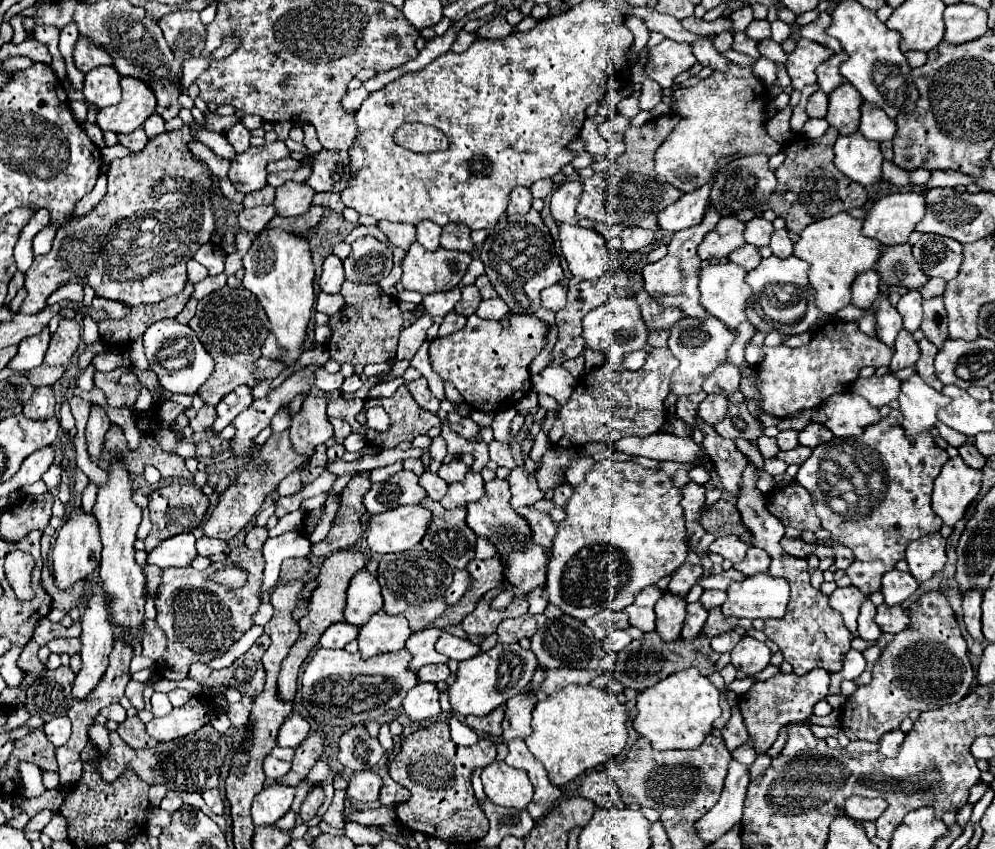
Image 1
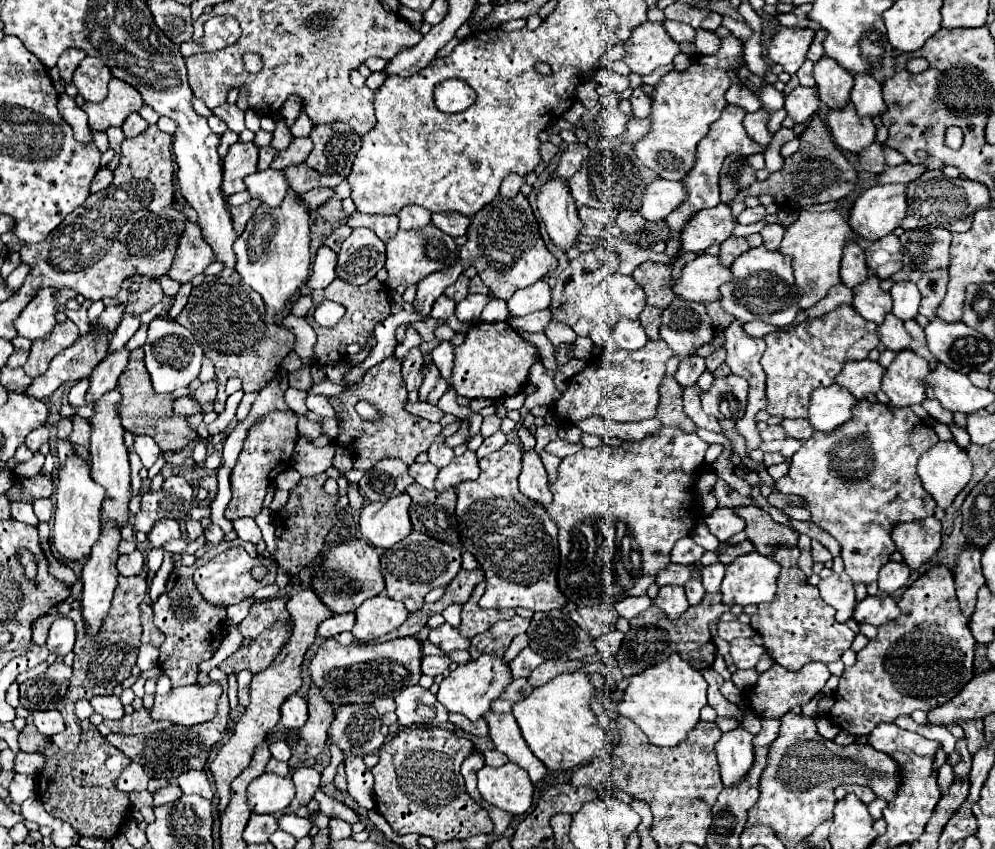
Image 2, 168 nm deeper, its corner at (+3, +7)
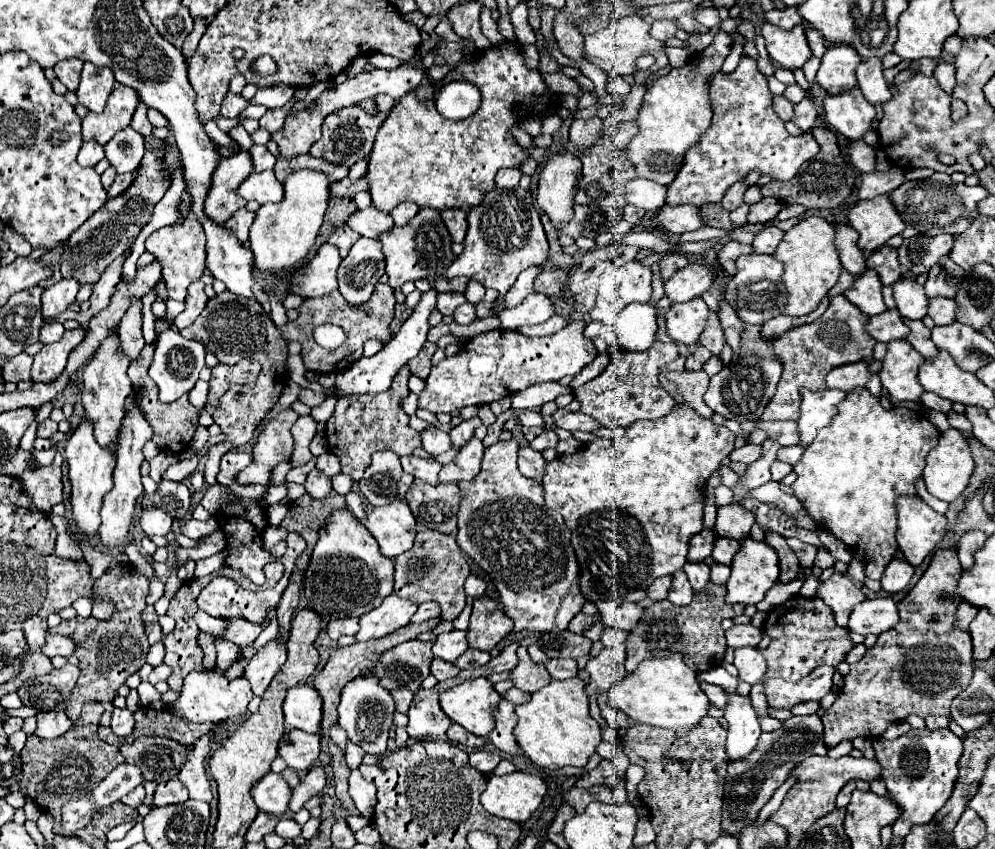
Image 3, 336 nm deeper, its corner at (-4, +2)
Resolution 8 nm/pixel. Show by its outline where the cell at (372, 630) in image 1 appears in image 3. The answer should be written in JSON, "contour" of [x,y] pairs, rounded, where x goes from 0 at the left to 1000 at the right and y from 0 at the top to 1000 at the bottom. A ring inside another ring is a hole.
{"contour":[[[393,698],[383,708],[381,715],[377,715],[375,720],[361,727],[361,743],[359,743],[357,753],[371,755],[371,753],[387,750],[387,748],[407,739],[413,731],[417,720],[419,720],[417,710]]]}

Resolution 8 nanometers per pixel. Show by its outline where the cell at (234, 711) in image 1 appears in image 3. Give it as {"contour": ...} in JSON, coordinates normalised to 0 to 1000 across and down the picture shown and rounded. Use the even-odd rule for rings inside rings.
{"contour":[[[288,748],[272,753],[266,762],[262,762],[246,783],[246,797],[254,809],[256,819],[264,819],[266,812],[270,809],[272,800],[284,783],[288,774]]]}

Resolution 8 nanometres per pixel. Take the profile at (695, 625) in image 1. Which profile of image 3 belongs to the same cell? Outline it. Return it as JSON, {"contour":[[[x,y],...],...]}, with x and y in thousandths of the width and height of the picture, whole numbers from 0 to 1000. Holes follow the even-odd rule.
{"contour":[[[688,663],[686,673],[690,675],[694,691],[698,698],[703,698],[711,687],[713,687],[713,668],[709,663]]]}

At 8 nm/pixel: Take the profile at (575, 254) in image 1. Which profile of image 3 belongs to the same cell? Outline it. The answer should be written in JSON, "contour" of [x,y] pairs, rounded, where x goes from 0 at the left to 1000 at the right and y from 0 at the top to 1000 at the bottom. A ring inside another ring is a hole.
{"contour":[[[574,178],[556,180],[542,204],[540,239],[552,253],[554,263],[564,270],[576,256],[576,232],[584,190]]]}

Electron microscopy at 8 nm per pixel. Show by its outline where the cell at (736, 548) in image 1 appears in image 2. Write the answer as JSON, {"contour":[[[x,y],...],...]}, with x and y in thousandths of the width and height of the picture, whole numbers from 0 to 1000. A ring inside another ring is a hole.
{"contour":[[[720,598],[712,610],[710,620],[726,638],[748,624],[748,612],[742,610],[734,598]]]}

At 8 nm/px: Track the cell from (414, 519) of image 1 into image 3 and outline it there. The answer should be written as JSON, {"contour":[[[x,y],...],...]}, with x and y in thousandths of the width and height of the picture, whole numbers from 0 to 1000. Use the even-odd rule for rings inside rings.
{"contour":[[[407,588],[385,597],[375,597],[367,611],[367,621],[381,637],[383,654],[391,658],[397,658],[413,647],[419,628],[417,609]]]}

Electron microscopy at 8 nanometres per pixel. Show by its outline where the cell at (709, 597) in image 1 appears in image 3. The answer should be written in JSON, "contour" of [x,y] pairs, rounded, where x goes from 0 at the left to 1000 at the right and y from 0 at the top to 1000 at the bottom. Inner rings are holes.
{"contour":[[[717,663],[715,665],[715,684],[721,689],[729,689],[733,682],[733,665],[725,665],[725,663]]]}

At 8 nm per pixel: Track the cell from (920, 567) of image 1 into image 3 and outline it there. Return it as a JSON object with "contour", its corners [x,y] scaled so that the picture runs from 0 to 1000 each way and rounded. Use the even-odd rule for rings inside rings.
{"contour":[[[924,583],[902,588],[902,640],[916,665],[926,665],[950,630],[952,611],[938,602]]]}

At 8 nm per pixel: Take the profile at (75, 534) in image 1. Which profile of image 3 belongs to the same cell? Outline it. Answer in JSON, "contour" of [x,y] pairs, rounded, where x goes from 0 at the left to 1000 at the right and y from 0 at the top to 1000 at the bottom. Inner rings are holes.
{"contour":[[[83,491],[77,505],[69,512],[65,522],[65,536],[69,543],[69,567],[71,567],[71,597],[79,628],[91,630],[97,628],[102,618],[99,600],[104,585],[112,578],[114,571],[114,552],[116,552],[116,531],[114,527],[104,527],[95,519],[93,498],[89,491]]]}

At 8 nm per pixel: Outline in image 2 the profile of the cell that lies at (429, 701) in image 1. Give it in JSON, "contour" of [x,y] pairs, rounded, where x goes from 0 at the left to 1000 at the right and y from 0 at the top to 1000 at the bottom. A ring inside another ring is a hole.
{"contour":[[[422,806],[418,808],[410,808],[408,813],[404,813],[398,822],[398,841],[400,841],[400,850],[404,855],[412,855],[412,853],[426,853],[430,850],[426,843],[420,841],[420,834],[426,829],[426,832],[434,832],[438,836],[438,843],[432,848],[434,853],[442,855],[446,850],[450,850],[450,836],[438,824],[438,820],[424,810]]]}

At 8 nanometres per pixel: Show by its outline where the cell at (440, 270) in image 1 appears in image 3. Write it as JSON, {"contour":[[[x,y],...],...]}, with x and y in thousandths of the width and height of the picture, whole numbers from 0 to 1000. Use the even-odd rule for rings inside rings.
{"contour":[[[423,244],[421,251],[409,265],[393,267],[393,274],[385,274],[381,284],[389,310],[391,336],[395,340],[403,340],[407,331],[419,331],[423,326],[441,326],[457,305],[457,300],[453,298],[453,279],[445,258],[441,256],[441,249],[429,244]]]}

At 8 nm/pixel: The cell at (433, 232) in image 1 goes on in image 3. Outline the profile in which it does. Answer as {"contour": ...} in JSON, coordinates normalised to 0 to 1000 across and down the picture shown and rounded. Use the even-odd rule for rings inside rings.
{"contour":[[[405,237],[403,241],[399,241],[391,253],[395,256],[395,260],[397,260],[397,265],[399,267],[403,267],[403,265],[407,265],[417,251],[421,249],[421,244],[415,239],[415,237]]]}

